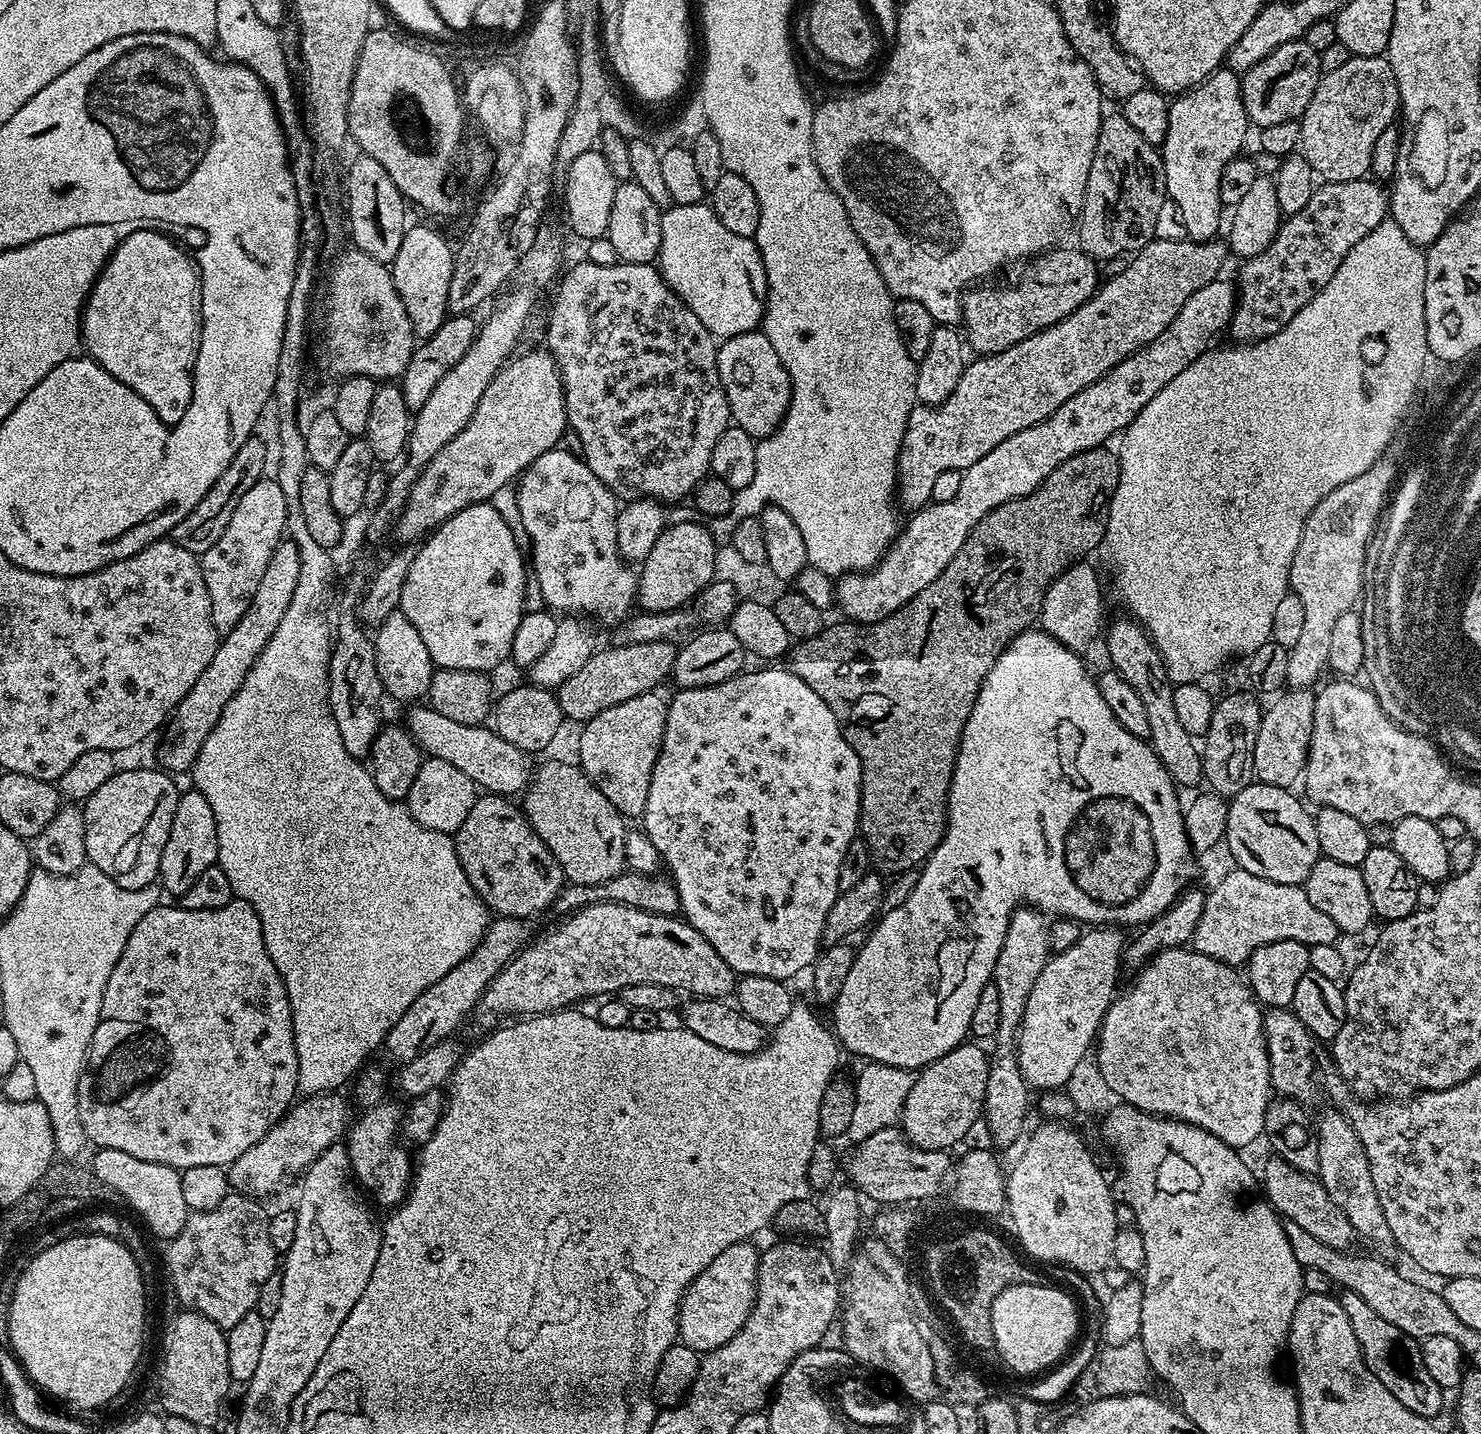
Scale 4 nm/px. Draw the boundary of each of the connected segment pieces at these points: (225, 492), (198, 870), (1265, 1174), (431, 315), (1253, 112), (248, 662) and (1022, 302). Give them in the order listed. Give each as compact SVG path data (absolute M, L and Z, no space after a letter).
M254 434L244 443L242 450L238 450L238 454L234 454L230 466L226 466L226 470L222 470L218 482L214 482L214 486L210 486L210 490L204 495L202 502L198 502L198 506L194 506L194 510L190 510L190 514L186 514L186 518L182 518L182 522L178 522L172 528L170 539L178 546L182 546L182 550L190 550L197 554L210 550L210 546L214 546L214 542L218 542L218 538L222 538L222 530L226 530L226 526L230 526L230 514L234 514L234 506L238 506L242 494L246 494L246 490L250 490L250 486L254 486L254 482L265 479L267 472L264 471L267 468L269 471L268 448L259 440L259 435Z
M195 790L181 791L178 810L174 810L174 822L170 822L170 838L166 838L166 847L162 849L158 880L163 891L167 895L169 892L172 898L179 898L183 892L190 890L195 880L217 863L219 849L218 826L206 794Z
M1272 1154L1269 1157L1264 1169L1258 1172L1259 1183L1260 1180L1264 1183L1263 1195L1267 1203L1271 1204L1281 1217L1298 1222L1302 1230L1314 1234L1318 1242L1326 1242L1326 1246L1334 1246L1341 1250L1351 1249L1352 1239L1357 1239L1357 1232L1341 1207L1331 1201L1330 1194L1323 1188L1319 1179L1315 1175L1290 1166L1290 1162L1286 1162L1280 1156Z
M416 224L413 228L411 225L405 231L402 246L398 246L398 254L392 260L390 271L394 286L402 298L402 306L406 306L406 314L410 314L412 330L417 337L434 335L450 315L448 295L453 259L453 245L448 245L448 240L442 233L435 232L424 224Z
M1301 38L1294 42L1286 42L1286 46L1278 46L1258 66L1243 73L1242 102L1246 106L1249 121L1257 129L1274 126L1278 122L1299 120L1300 115L1310 106L1310 98L1314 98L1314 90L1318 90L1321 78L1320 53L1310 50L1310 46Z
M281 539L274 554L270 554L270 563L262 573L262 582L258 582L254 598L250 598L250 606L246 606L246 614L242 614L234 630L221 639L220 645L214 650L214 658L210 658L210 666L202 670L198 682L194 682L171 717L170 724L176 729L160 748L159 767L163 771L169 774L191 773L202 742L206 742L210 730L214 730L226 702L230 702L230 698L234 698L236 691L244 685L246 674L250 674L250 666L254 666L270 642L274 630L278 630L278 622L282 622L286 609L290 607L290 598L294 598L294 590L298 590L298 574L301 570L302 558L298 554L298 546L293 540Z
M1079 247L1049 250L1033 259L1028 269L1013 284L994 292L976 286L962 297L962 324L968 327L966 344L976 354L1001 352L1074 314L1091 298L1102 276L1096 273L1097 261Z

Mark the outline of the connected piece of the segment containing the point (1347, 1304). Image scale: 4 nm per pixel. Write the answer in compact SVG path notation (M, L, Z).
M1343 1289L1338 1299L1342 1310L1346 1310L1346 1318L1350 1318L1350 1326L1354 1326L1354 1338L1358 1338L1362 1358L1366 1366L1370 1366L1374 1378L1378 1378L1378 1382L1382 1382L1382 1386L1386 1386L1386 1390L1390 1390L1390 1394L1394 1394L1394 1398L1406 1406L1406 1410L1414 1410L1414 1414L1419 1416L1436 1418L1444 1408L1446 1392L1438 1386L1438 1382L1434 1382L1434 1378L1430 1378L1422 1363L1419 1347L1411 1339L1402 1338L1398 1326L1386 1322L1386 1318L1366 1306L1366 1301L1358 1298L1354 1290Z

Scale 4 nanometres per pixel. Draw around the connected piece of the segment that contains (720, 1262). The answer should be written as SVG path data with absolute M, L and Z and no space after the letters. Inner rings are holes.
M752 1242L726 1246L680 1299L680 1312L676 1315L679 1343L699 1354L713 1352L730 1340L742 1328L756 1304L756 1280L759 1278L761 1249Z

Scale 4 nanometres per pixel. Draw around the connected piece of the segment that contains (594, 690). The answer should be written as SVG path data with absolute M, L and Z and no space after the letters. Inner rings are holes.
M665 640L615 645L610 648L609 652L593 652L590 659L559 686L560 709L569 721L590 721L602 714L602 710L606 710L611 704L626 702L630 698L638 698L642 693L657 689L660 686L658 684L671 675L678 651L671 641Z

